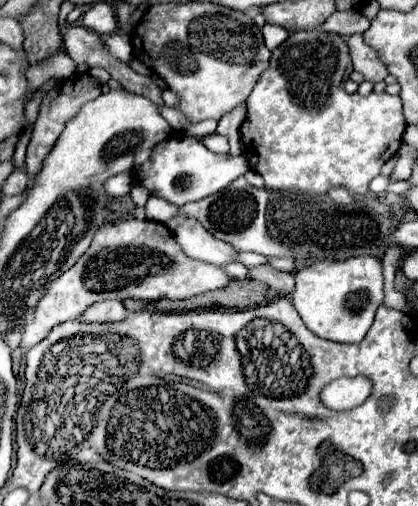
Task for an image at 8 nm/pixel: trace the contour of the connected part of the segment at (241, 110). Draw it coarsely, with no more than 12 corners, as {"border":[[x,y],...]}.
{"border":[[245,104],[223,116],[217,134],[229,138],[231,154],[243,154],[239,126],[245,120]]}

